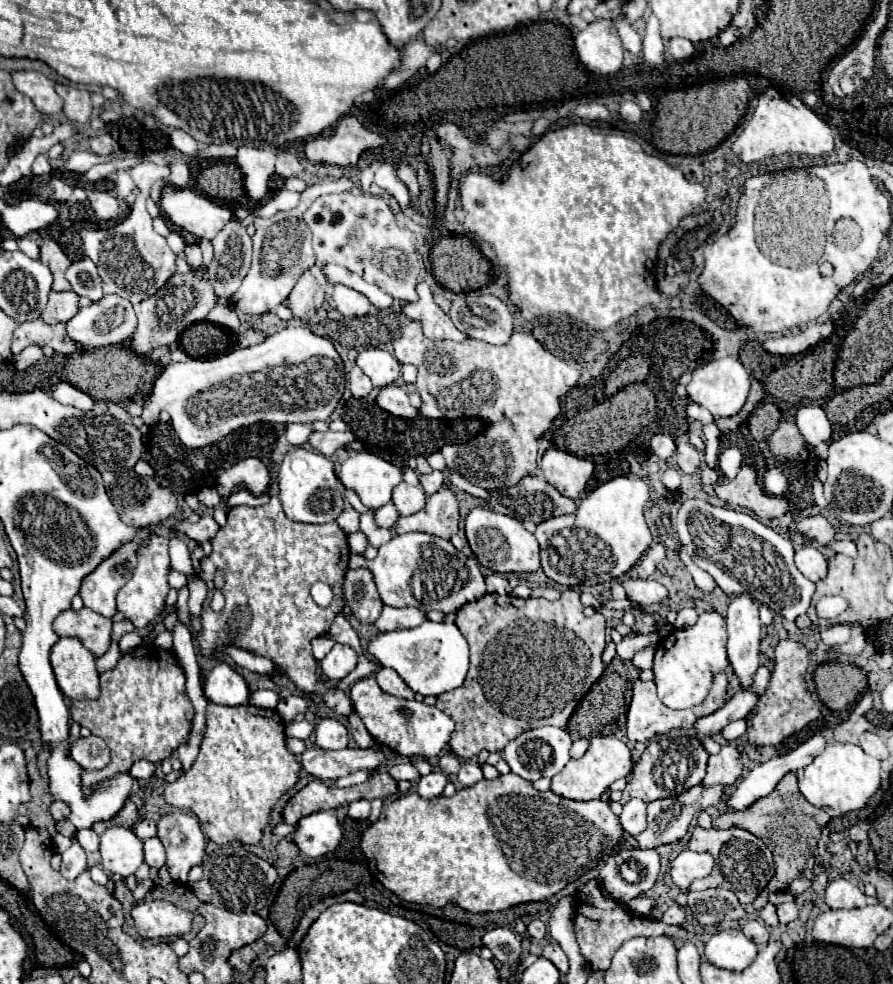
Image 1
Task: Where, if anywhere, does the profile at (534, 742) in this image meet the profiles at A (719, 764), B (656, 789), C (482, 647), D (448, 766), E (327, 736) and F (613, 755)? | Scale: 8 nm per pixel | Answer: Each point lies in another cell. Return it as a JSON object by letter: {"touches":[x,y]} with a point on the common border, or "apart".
{"A":"apart","B":"apart","C":{"touches":[532,729]},"D":"apart","E":"apart","F":{"touches":[562,769]}}

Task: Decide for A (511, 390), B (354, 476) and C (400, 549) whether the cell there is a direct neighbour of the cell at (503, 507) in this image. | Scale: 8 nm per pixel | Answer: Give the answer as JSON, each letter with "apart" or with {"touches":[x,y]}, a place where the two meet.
{"A":{"touches":[512,485]},"B":"apart","C":"apart"}

